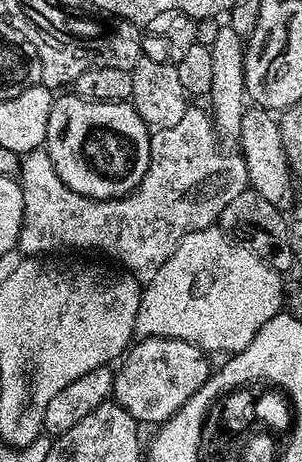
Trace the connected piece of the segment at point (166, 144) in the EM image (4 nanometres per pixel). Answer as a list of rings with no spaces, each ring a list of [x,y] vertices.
[[[188,107],[184,111],[184,116],[180,119],[180,123],[176,123],[176,127],[153,130],[150,135],[150,162],[144,179],[138,184],[137,189],[131,191],[128,196],[113,197],[111,201],[93,201],[91,197],[85,197],[68,188],[60,179],[60,175],[56,175],[56,171],[52,167],[52,159],[46,154],[45,148],[37,149],[34,153],[25,154],[20,161],[20,184],[24,195],[24,223],[18,236],[17,252],[22,253],[22,255],[42,255],[45,254],[44,251],[52,249],[95,249],[98,253],[107,253],[108,256],[122,261],[123,265],[121,266],[133,273],[139,282],[149,283],[156,275],[156,271],[160,271],[162,264],[170,258],[174,246],[179,241],[182,241],[188,234],[194,233],[197,229],[211,228],[217,222],[220,211],[224,209],[224,203],[228,203],[228,199],[236,199],[236,195],[240,195],[249,186],[248,167],[244,163],[241,152],[229,153],[228,150],[222,149],[222,145],[218,142],[218,137],[214,132],[216,132],[216,127],[209,112],[205,108],[194,109],[194,107]]]

